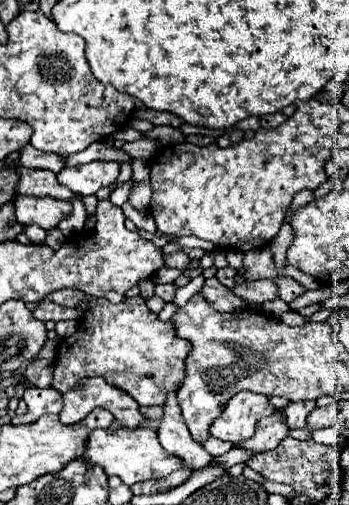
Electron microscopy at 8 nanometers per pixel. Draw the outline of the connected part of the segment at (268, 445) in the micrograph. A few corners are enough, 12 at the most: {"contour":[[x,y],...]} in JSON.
{"contour":[[283,410],[259,420],[255,436],[239,446],[265,452],[289,436]]}

